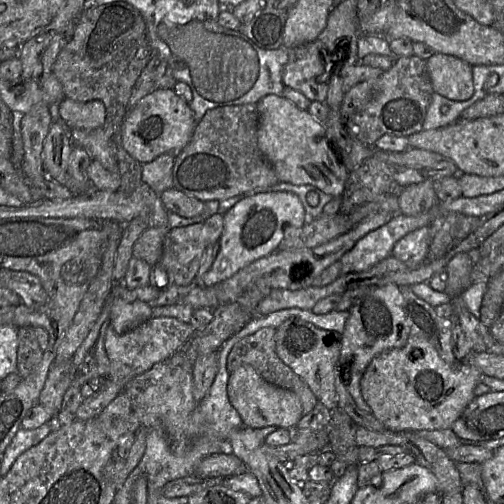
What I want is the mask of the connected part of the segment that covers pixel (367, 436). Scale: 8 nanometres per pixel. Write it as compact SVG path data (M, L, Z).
M357 427L355 442L358 447L380 447L394 445L405 447L415 458L415 462L425 467L436 478L437 493L462 492L463 484L455 463L446 452L414 432L392 432L385 430L377 432L363 427Z

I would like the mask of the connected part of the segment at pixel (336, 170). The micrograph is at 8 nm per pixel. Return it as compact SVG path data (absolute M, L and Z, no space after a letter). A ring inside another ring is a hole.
M267 95L257 103L259 114L258 146L272 165L279 182L294 185L311 185L332 197L341 196L350 172L342 162L340 152L327 140L324 124L313 118L307 110L301 110L282 96Z

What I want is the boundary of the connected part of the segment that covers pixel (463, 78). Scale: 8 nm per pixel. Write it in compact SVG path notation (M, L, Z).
M435 53L426 65L435 93L453 101L465 101L473 96L473 66L468 62L452 55Z

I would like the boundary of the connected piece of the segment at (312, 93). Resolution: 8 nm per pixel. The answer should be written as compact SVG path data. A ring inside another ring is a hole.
M317 39L287 49L288 62L284 67L284 86L301 92L310 101L326 103L331 65L323 44Z

